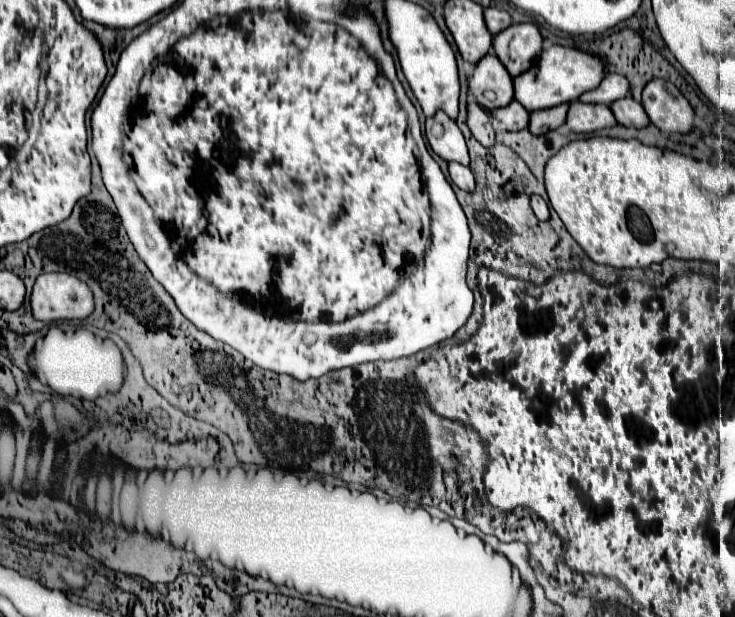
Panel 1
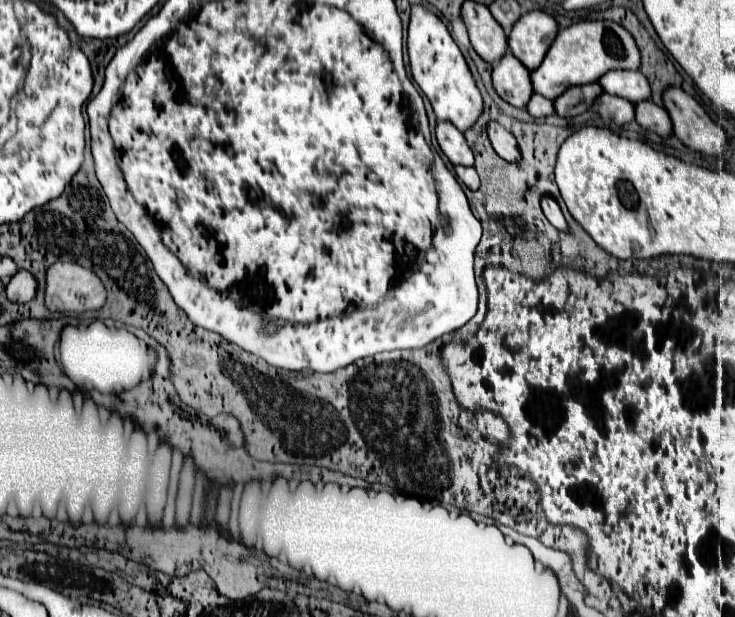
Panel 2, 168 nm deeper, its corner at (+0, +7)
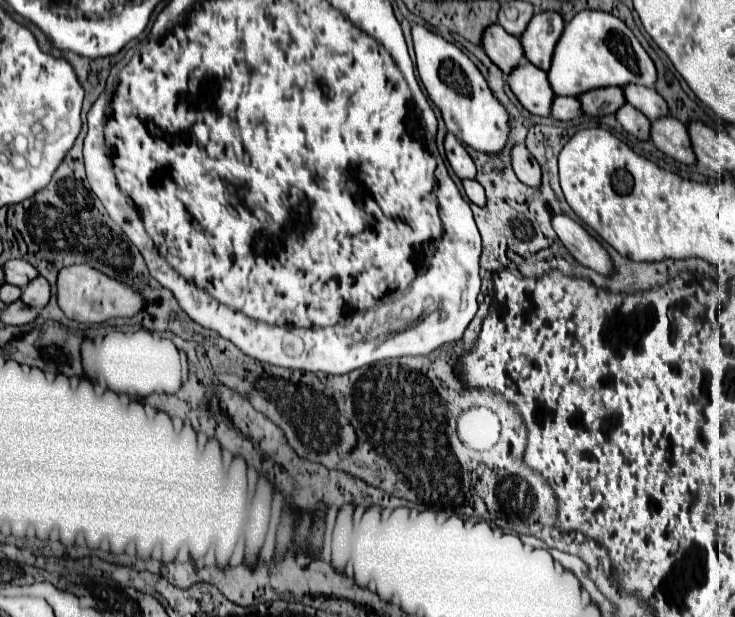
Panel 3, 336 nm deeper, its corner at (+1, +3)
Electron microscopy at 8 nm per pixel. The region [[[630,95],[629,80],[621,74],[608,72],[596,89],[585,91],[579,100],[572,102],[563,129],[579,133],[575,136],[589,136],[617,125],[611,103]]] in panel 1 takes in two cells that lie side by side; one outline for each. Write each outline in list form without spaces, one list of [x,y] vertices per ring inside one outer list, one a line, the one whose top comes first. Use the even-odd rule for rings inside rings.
[[[608,72],[596,89],[585,91],[580,95],[579,100],[584,103],[603,103],[611,106],[611,103],[630,95],[632,92],[630,92],[629,80],[621,74]]]
[[[574,100],[566,116],[563,129],[579,133],[575,136],[589,136],[617,124],[618,121],[609,105]]]

